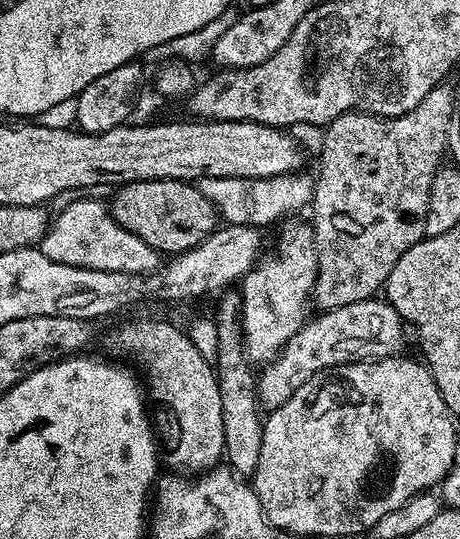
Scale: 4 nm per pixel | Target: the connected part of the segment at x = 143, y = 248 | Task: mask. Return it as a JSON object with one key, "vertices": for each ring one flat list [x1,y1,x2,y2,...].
{"vertices":[[76,199,60,216,51,220,48,231,38,244,40,251,50,261,62,261,62,265,74,265,82,269,121,271,135,275,150,275,162,263,161,252,154,250,142,237,122,229,114,221,109,204,96,199]]}

